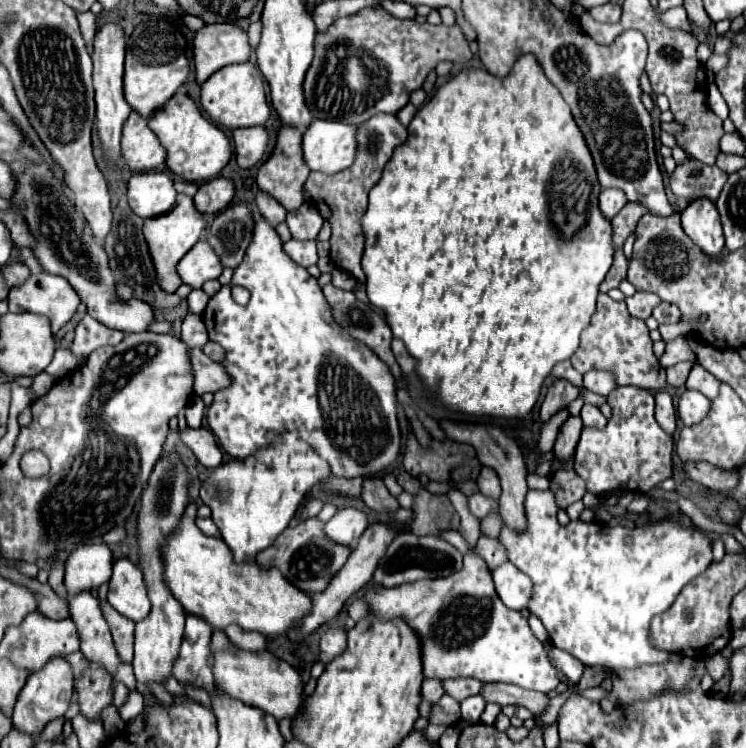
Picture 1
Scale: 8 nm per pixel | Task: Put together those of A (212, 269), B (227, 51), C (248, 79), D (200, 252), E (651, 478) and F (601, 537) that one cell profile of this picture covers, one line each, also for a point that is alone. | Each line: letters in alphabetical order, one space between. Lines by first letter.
A D
B
C
E
F

